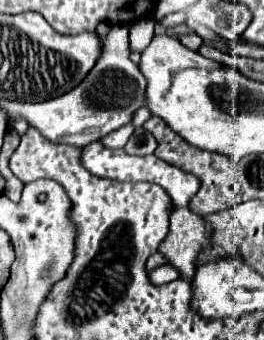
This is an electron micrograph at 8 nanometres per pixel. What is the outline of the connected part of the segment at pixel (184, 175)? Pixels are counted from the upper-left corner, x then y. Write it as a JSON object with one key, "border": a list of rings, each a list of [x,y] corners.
{"border":[[[92,142],[92,144],[88,144],[88,148],[82,148],[80,162],[84,162],[84,168],[98,178],[108,178],[108,180],[118,180],[118,182],[152,182],[152,184],[162,186],[172,200],[170,212],[174,212],[178,208],[186,208],[188,202],[192,200],[192,196],[200,190],[200,180],[196,176],[192,176],[190,172],[184,172],[172,164],[166,164],[164,160],[156,158],[154,154],[128,156],[122,148],[110,150],[110,148],[104,148],[100,142]]]}

